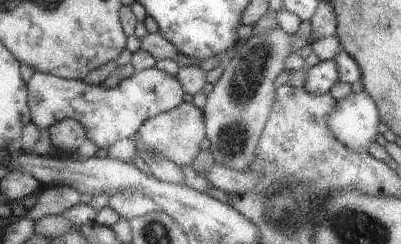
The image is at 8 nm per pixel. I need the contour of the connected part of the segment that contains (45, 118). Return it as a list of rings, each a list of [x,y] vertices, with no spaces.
[[[160,68],[136,72],[116,88],[36,71],[29,81],[29,98],[33,122],[40,129],[49,130],[62,120],[76,118],[89,129],[89,140],[96,142],[98,149],[109,150],[124,138],[132,139],[154,117],[181,107],[186,100],[186,90],[178,75],[172,76]]]

